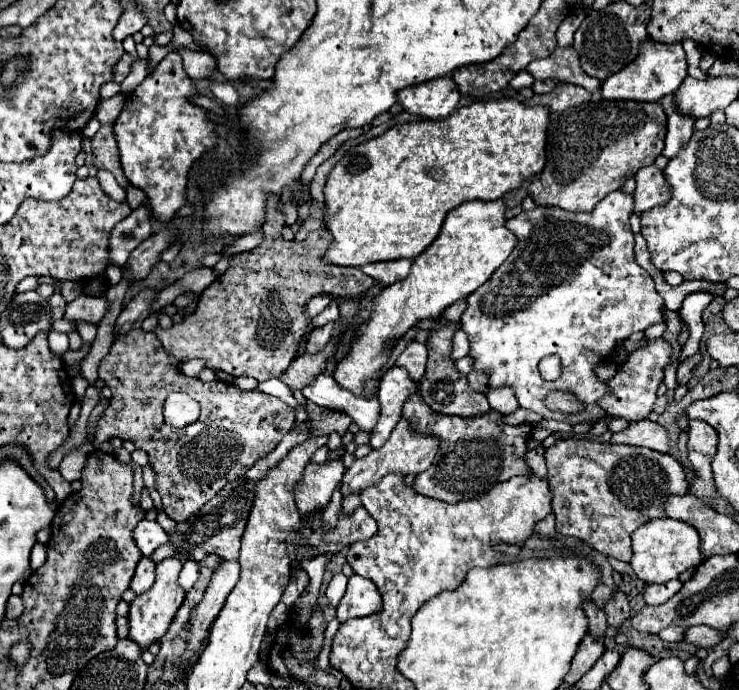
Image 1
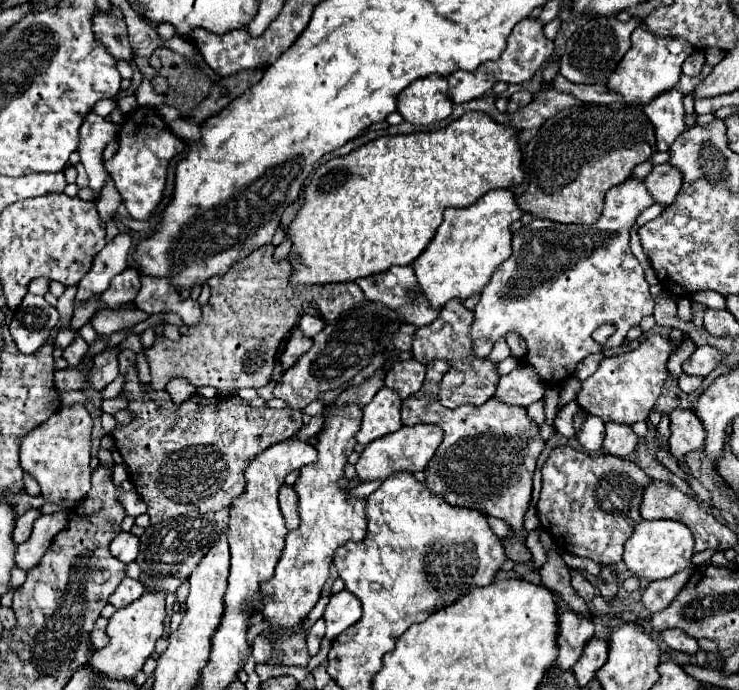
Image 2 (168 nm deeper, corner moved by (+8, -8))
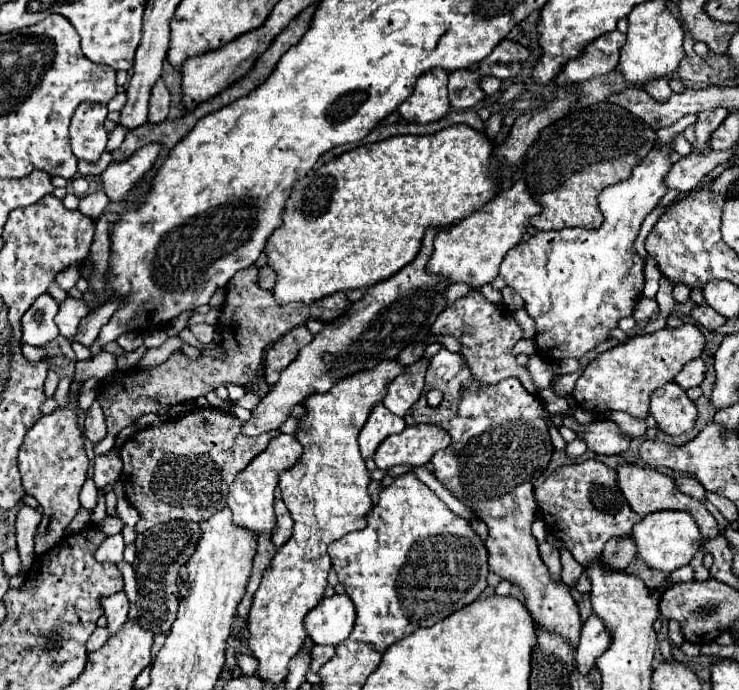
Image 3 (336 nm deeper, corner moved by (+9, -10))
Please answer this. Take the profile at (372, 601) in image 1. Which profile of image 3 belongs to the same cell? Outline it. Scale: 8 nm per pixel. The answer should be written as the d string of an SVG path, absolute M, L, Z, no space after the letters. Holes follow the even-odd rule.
M334 594L332 598L322 598L322 602L312 610L312 614L308 614L304 622L306 622L308 636L314 640L314 644L336 646L352 632L354 618L356 618L356 608L354 608L354 602L348 598L348 594Z

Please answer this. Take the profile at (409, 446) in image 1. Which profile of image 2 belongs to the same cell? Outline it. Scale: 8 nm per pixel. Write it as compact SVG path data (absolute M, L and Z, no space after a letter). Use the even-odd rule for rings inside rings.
M415 424L415 426L403 426L401 430L387 434L371 444L365 446L359 462L355 464L357 468L357 476L363 482L371 482L371 480L383 480L399 470L407 470L407 472L419 472L427 466L427 462L433 458L437 446L443 440L443 432L437 426L431 424Z

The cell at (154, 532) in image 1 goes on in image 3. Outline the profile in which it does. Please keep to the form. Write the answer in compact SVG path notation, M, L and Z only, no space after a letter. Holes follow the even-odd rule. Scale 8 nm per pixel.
M116 534L116 536L108 536L100 544L100 548L96 550L96 560L118 564L124 560L122 554L124 554L124 538L122 538L122 534Z

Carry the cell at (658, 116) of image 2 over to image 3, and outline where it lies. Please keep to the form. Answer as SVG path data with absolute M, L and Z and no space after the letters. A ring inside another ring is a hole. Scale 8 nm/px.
M660 78L656 82L648 82L648 86L644 86L644 90L658 102L666 102L672 96L672 90L670 90L666 78Z

